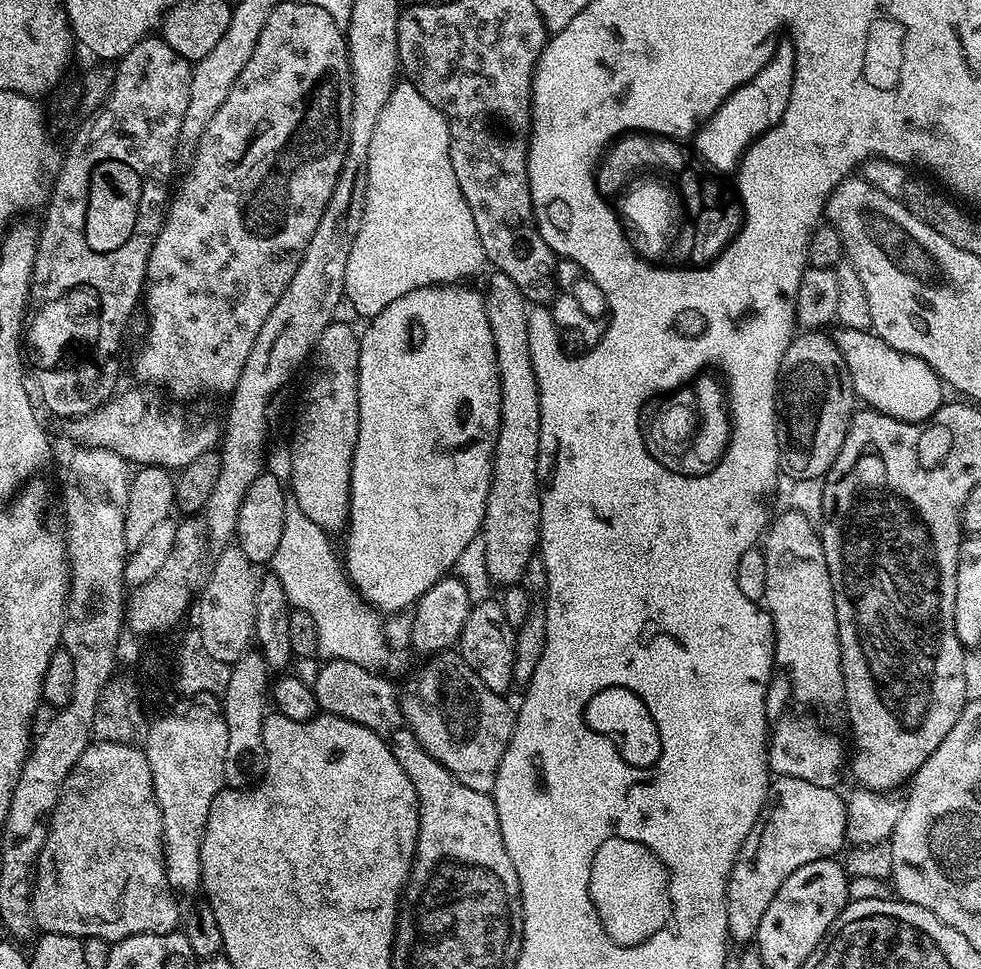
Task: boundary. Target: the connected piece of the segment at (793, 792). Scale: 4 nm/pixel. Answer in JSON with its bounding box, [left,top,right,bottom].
[728,776,847,946]

